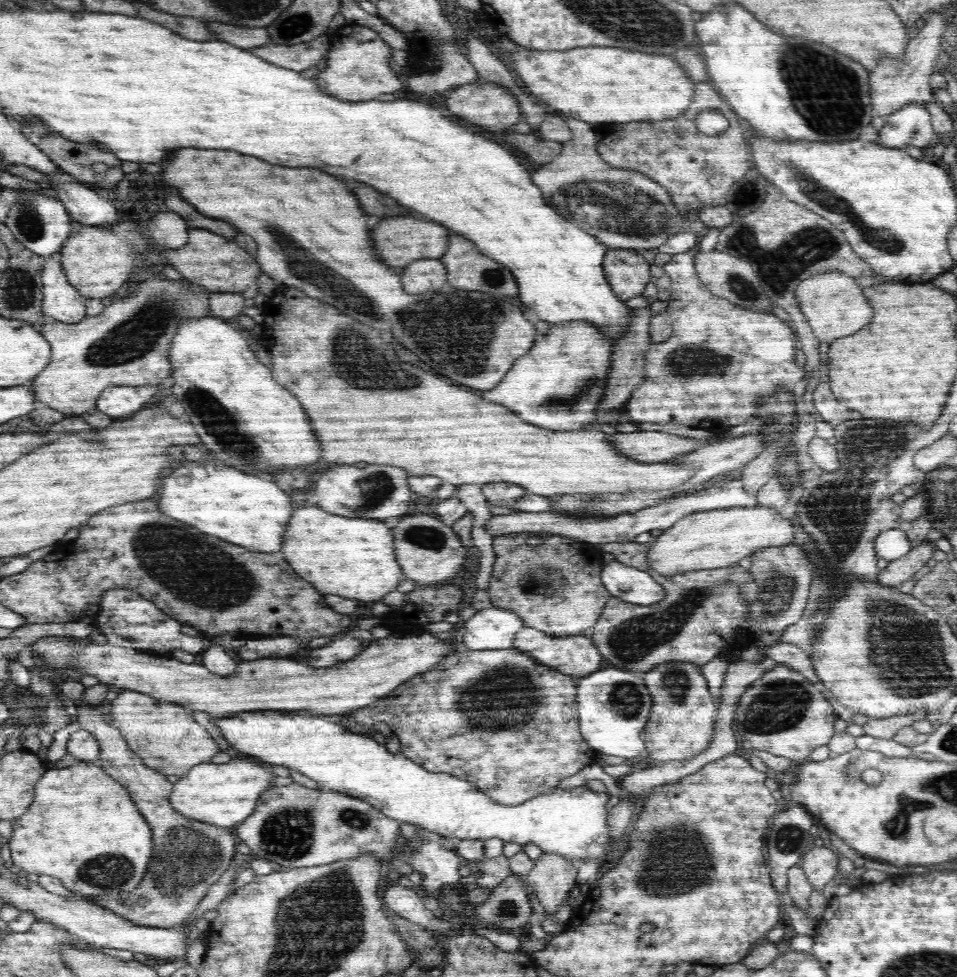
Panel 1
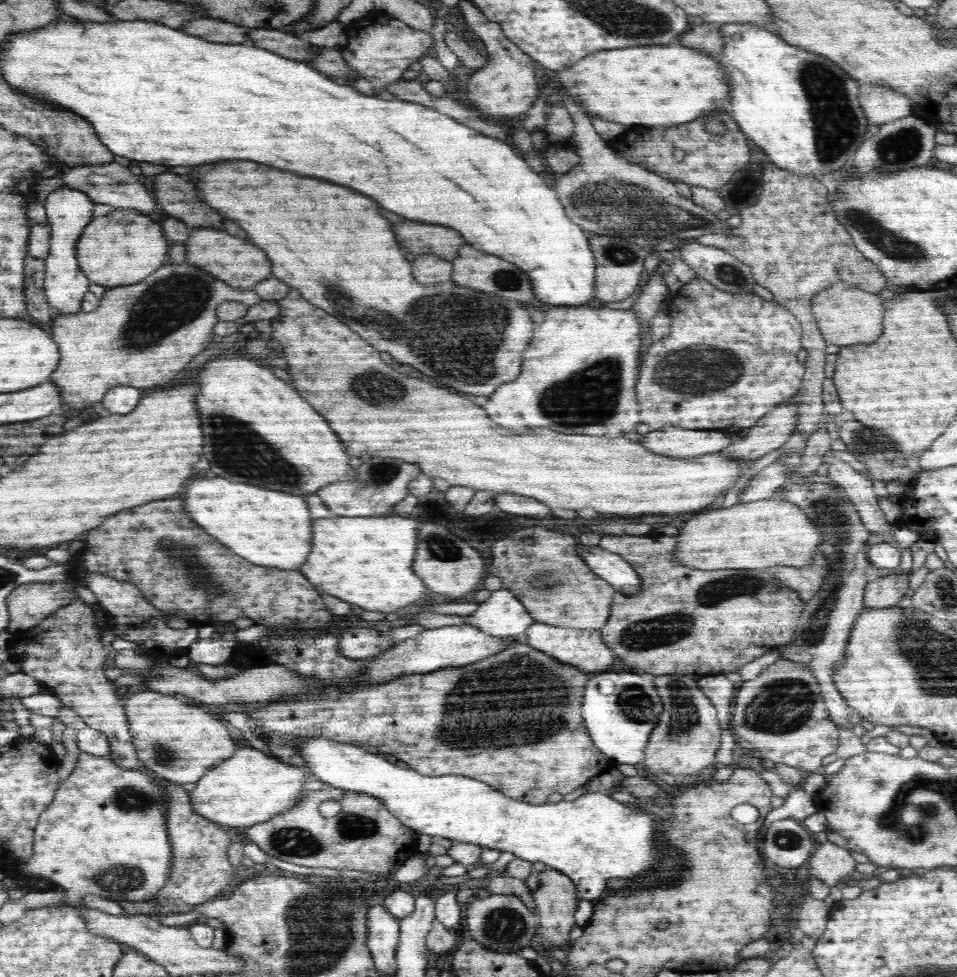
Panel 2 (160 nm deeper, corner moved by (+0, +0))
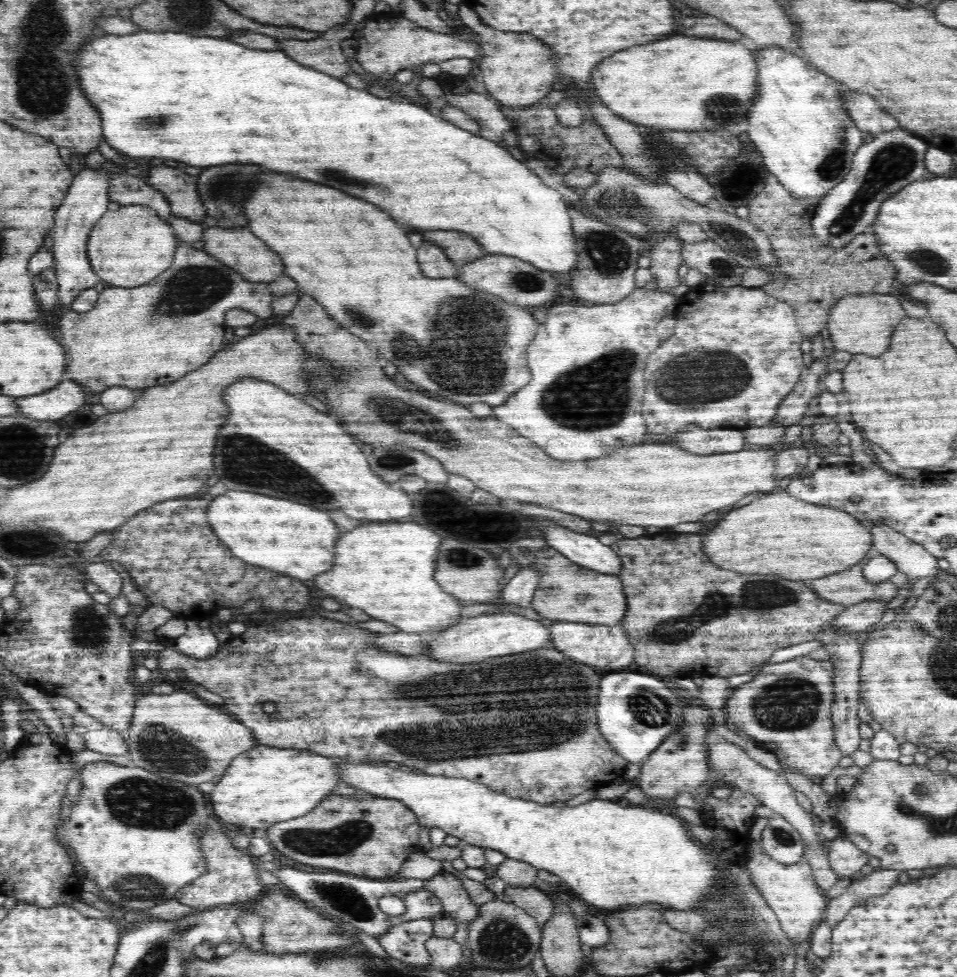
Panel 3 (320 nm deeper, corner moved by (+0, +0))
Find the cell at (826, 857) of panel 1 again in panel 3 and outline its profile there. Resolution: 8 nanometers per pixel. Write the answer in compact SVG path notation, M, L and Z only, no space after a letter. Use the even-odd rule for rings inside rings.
M841 836L832 840L826 849L830 867L840 878L850 878L861 871L864 866L868 865L869 858L871 858L868 853L862 852L858 846Z

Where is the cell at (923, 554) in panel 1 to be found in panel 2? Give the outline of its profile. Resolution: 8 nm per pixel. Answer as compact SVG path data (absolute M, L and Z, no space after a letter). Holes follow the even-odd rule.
M893 574L887 577L878 577L865 586L864 608L892 608L897 606L906 595L910 577Z

